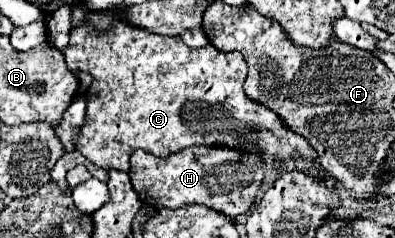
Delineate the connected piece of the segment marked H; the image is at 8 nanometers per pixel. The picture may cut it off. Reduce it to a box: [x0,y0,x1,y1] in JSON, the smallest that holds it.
[129,146,265,218]

